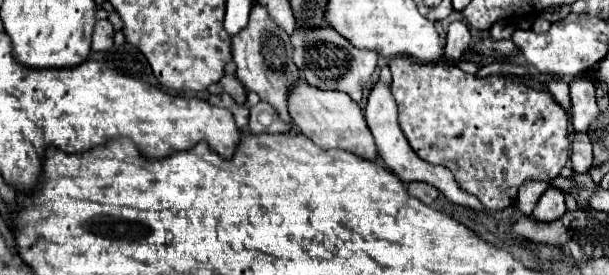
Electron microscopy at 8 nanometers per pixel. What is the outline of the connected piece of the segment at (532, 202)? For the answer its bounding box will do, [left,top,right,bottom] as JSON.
[516,181,550,215]

